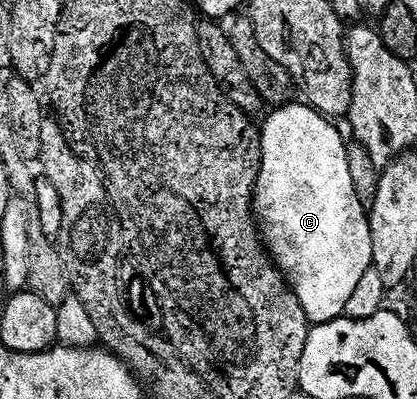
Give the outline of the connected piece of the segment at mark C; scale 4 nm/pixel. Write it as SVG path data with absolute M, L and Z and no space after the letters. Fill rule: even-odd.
M299 104L282 105L271 109L266 123L261 123L260 133L262 135L262 167L258 173L258 184L254 188L254 205L252 207L256 215L256 225L260 231L260 237L274 263L282 271L287 282L290 283L295 296L300 300L307 318L311 323L331 322L343 317L346 313L346 305L356 292L364 272L372 269L374 257L372 256L372 232L370 231L370 216L367 207L356 196L356 188L352 188L352 176L348 172L348 156L346 148L347 139L342 139L342 134L337 130L335 123L329 117L323 117L310 105Z

